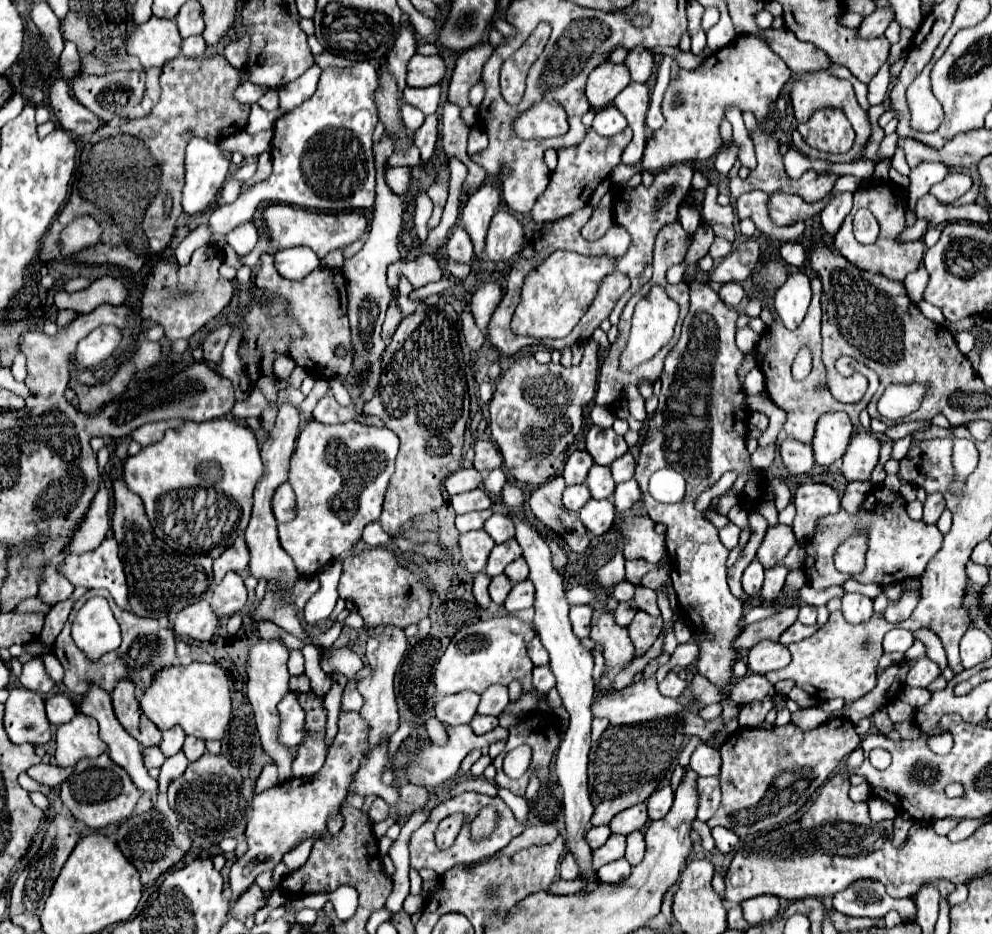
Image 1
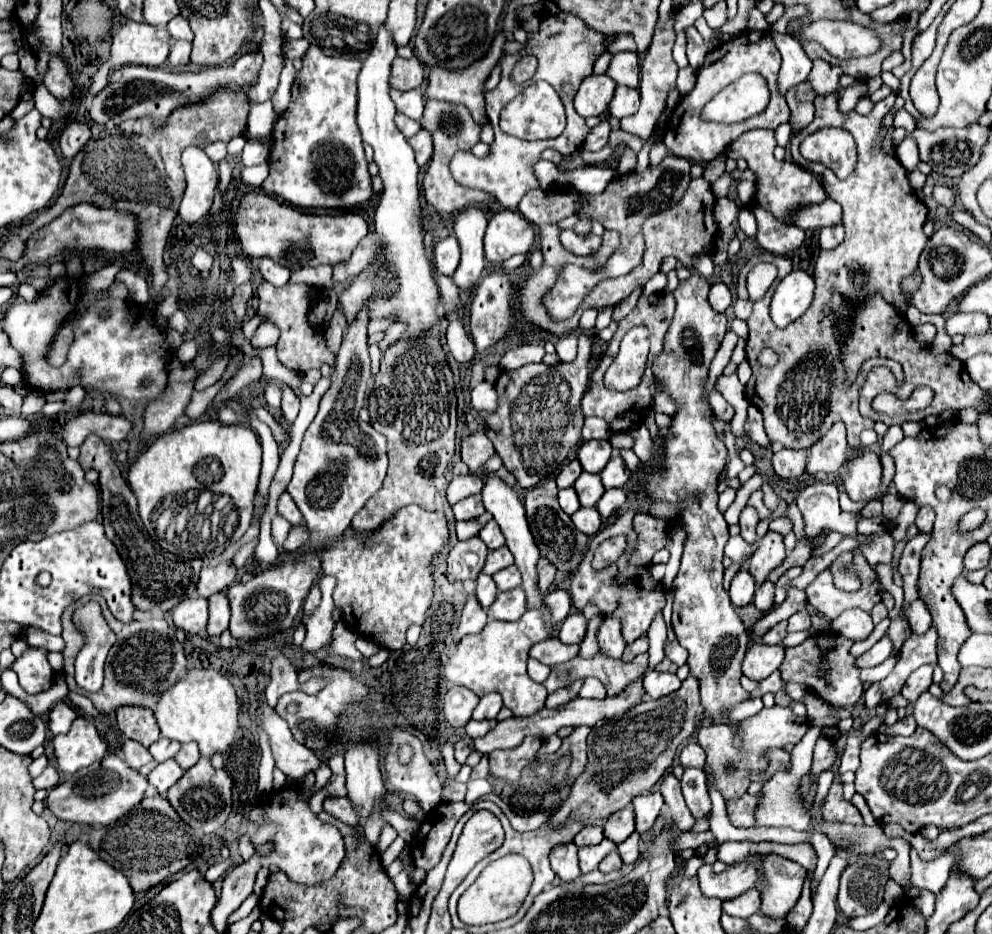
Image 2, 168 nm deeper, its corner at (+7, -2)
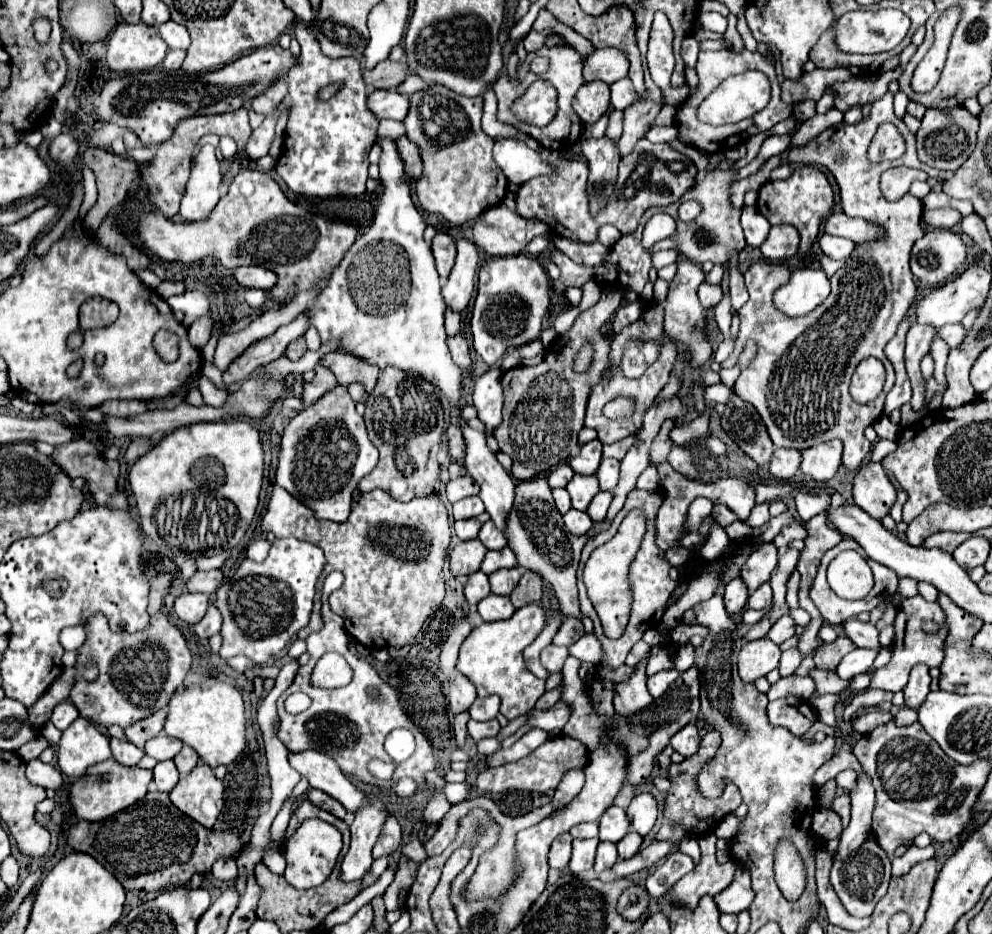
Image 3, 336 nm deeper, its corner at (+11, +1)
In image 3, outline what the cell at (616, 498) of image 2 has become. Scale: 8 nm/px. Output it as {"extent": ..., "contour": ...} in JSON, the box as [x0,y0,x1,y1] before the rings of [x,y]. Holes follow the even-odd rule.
{"extent":[588,491,612,521],"contour":[[[600,491],[600,493],[592,499],[592,503],[590,503],[590,507],[588,507],[588,515],[592,517],[592,521],[604,521],[604,519],[606,519],[610,501],[612,501],[612,493],[608,493],[608,491]]]}

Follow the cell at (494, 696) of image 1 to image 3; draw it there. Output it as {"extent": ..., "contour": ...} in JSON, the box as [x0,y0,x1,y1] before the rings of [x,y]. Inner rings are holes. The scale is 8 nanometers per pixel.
{"extent":[468,697,500,721],"contour":[[[478,697],[472,707],[468,709],[470,717],[476,719],[476,721],[488,721],[488,719],[494,719],[498,715],[498,709],[500,709],[500,697]]]}

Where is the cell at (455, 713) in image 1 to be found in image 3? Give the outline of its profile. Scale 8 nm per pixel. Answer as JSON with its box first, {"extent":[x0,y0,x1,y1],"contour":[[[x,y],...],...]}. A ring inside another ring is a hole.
{"extent":[448,673,476,715],"contour":[[[460,673],[452,679],[450,683],[450,693],[448,693],[448,705],[450,705],[450,711],[454,715],[462,713],[462,711],[468,711],[468,707],[474,703],[476,699],[476,689],[474,685],[462,677]]]}

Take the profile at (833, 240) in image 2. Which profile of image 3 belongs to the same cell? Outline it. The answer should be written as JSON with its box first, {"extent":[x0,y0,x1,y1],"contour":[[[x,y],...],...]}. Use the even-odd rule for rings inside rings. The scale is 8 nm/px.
{"extent":[818,233,856,259],"contour":[[[828,233],[820,235],[818,243],[820,243],[820,249],[824,251],[824,255],[828,255],[832,259],[846,259],[856,247],[854,241],[846,241],[844,237],[834,237]]]}

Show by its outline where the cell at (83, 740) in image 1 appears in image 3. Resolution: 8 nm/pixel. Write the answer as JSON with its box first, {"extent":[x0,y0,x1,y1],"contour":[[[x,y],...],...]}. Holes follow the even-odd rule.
{"extent":[58,717,112,777],"contour":[[[78,717],[60,737],[58,749],[58,767],[66,777],[80,777],[90,765],[106,761],[112,757],[108,737],[98,731],[98,727]]]}

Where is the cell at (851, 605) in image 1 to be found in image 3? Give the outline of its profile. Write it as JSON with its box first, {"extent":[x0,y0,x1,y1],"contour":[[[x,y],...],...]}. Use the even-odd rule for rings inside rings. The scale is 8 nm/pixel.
{"extent":[842,617,880,649],"contour":[[[850,617],[850,621],[842,623],[842,629],[844,629],[846,637],[850,637],[858,647],[880,649],[878,629],[872,623],[864,623],[864,621],[856,619],[856,617]]]}

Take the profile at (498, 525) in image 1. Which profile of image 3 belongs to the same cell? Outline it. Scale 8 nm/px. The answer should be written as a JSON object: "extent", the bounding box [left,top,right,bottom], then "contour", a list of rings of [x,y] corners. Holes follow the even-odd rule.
{"extent":[478,521,508,549],"contour":[[[486,521],[478,533],[478,539],[488,547],[488,549],[502,549],[508,545],[506,537],[496,529],[496,525],[492,521]]]}

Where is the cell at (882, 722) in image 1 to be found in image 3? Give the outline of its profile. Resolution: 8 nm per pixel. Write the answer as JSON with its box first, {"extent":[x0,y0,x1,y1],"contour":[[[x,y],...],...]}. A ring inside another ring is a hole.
{"extent":[893,707,918,727],"contour":[[[904,707],[901,710],[899,710],[898,713],[894,715],[893,719],[896,725],[900,727],[908,726],[918,720],[918,714],[916,710]]]}

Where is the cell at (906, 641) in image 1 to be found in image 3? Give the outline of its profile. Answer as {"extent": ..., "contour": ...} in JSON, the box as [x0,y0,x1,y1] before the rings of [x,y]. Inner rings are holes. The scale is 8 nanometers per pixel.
{"extent":[836,649,878,679],"contour":[[[854,649],[850,655],[846,655],[840,661],[840,665],[836,667],[836,673],[842,679],[852,679],[854,675],[866,673],[872,667],[876,655],[878,655],[878,651],[874,651],[874,649]]]}

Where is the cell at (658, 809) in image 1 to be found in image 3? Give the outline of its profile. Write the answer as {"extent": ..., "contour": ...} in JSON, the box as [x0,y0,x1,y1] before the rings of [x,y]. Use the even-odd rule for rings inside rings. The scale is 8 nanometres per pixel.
{"extent":[628,793,658,837],"contour":[[[640,793],[632,799],[632,803],[628,805],[628,817],[630,817],[630,823],[632,823],[632,829],[636,833],[640,833],[642,837],[650,833],[650,829],[654,827],[656,823],[656,815],[658,815],[658,809],[656,809],[656,799],[654,795],[650,793]]]}

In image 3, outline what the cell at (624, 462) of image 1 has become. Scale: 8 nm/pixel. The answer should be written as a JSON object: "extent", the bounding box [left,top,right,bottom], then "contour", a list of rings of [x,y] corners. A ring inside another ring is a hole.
{"extent":[596,459,620,491],"contour":[[[604,459],[596,471],[600,479],[602,491],[612,491],[618,485],[618,473],[620,473],[620,461],[618,459]]]}

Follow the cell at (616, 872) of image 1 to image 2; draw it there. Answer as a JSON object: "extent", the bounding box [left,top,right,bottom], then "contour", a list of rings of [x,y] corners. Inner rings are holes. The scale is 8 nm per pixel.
{"extent":[600,850,622,872],"contour":[[[614,850],[614,852],[610,852],[610,854],[602,860],[600,870],[602,870],[602,872],[614,872],[614,870],[620,870],[620,866],[622,866],[622,860],[620,860],[618,852]]]}

